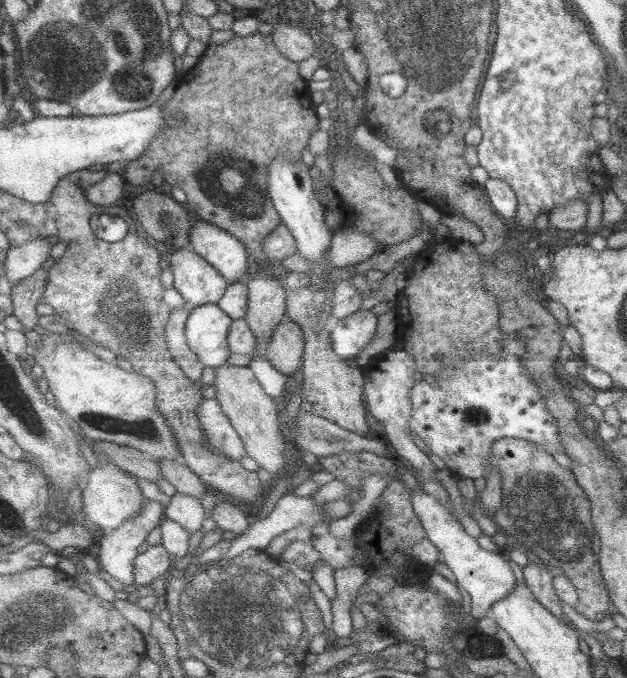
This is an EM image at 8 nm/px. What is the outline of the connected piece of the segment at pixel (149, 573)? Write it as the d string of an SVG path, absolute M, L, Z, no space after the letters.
M155 545L140 554L136 559L135 586L146 586L159 576L165 575L169 571L169 566L173 562L173 556L166 550L165 546Z

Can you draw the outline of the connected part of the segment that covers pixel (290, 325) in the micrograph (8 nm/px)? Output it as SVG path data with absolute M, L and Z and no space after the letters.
M285 318L271 339L266 357L287 376L303 368L306 357L306 337L302 326Z

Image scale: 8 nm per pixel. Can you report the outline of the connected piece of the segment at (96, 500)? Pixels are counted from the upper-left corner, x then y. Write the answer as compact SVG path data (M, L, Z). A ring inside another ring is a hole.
M109 457L99 458L99 465L92 469L83 486L84 513L95 526L106 532L111 532L123 526L125 522L140 516L147 500L139 486L139 480L134 474L121 469Z

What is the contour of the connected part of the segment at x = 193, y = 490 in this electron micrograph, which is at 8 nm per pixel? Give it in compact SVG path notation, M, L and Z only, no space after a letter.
M169 459L157 460L157 463L161 465L163 469L163 475L165 479L176 488L176 491L188 496L193 496L199 501L205 499L207 493L206 483L199 475L191 470L191 467L187 466L183 461Z

